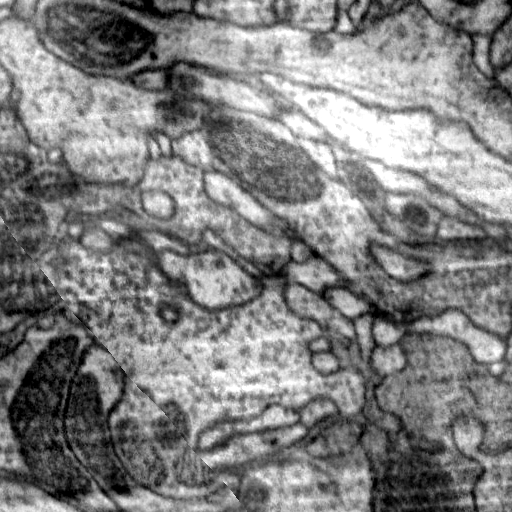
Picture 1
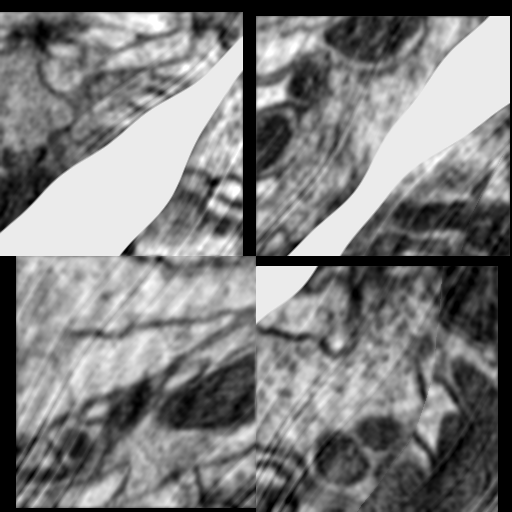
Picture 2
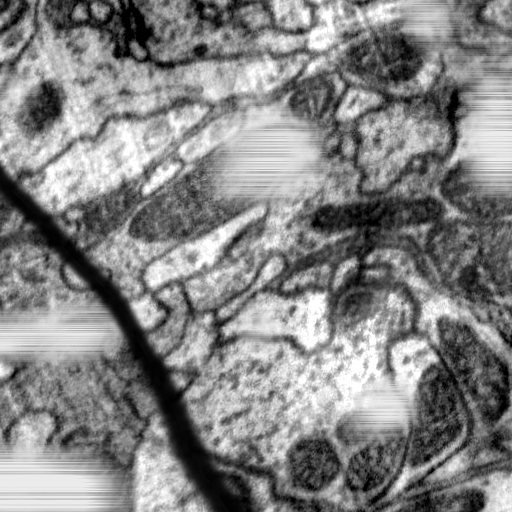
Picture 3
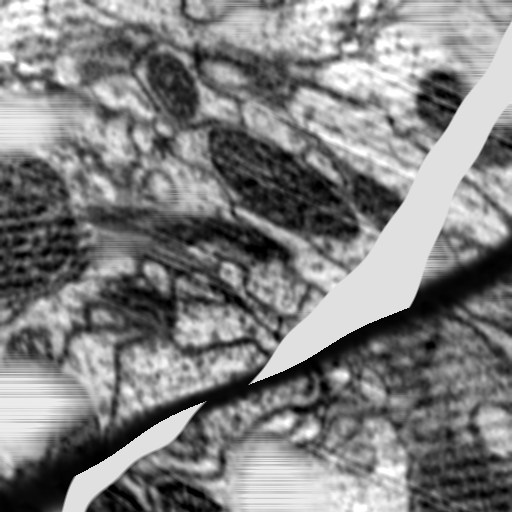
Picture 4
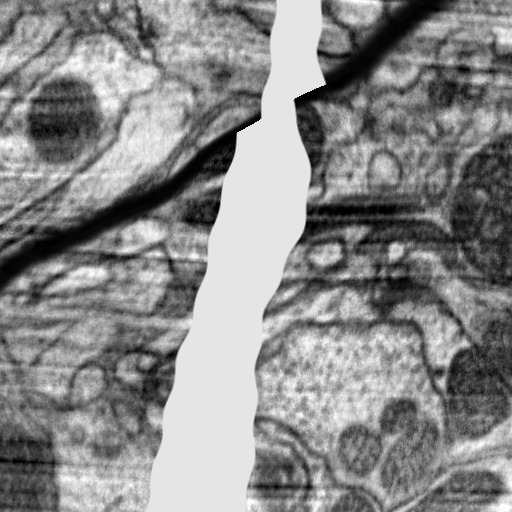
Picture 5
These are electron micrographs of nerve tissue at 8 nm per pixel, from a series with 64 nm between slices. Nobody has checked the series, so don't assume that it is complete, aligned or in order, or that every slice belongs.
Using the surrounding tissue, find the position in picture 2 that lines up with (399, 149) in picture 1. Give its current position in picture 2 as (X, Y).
(93, 376)

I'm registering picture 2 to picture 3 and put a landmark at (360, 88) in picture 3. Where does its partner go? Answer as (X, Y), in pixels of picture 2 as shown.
(353, 61)

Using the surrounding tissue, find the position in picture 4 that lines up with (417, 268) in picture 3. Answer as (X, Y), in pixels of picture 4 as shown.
(79, 268)

